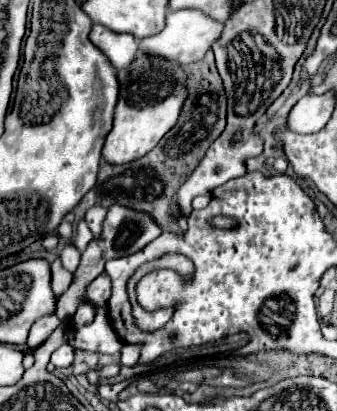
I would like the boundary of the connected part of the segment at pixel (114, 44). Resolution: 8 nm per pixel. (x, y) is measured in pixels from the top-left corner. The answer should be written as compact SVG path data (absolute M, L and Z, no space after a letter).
M94 25L90 31L90 41L110 59L110 63L120 69L128 67L138 55L138 43L128 33L114 33L104 25Z

